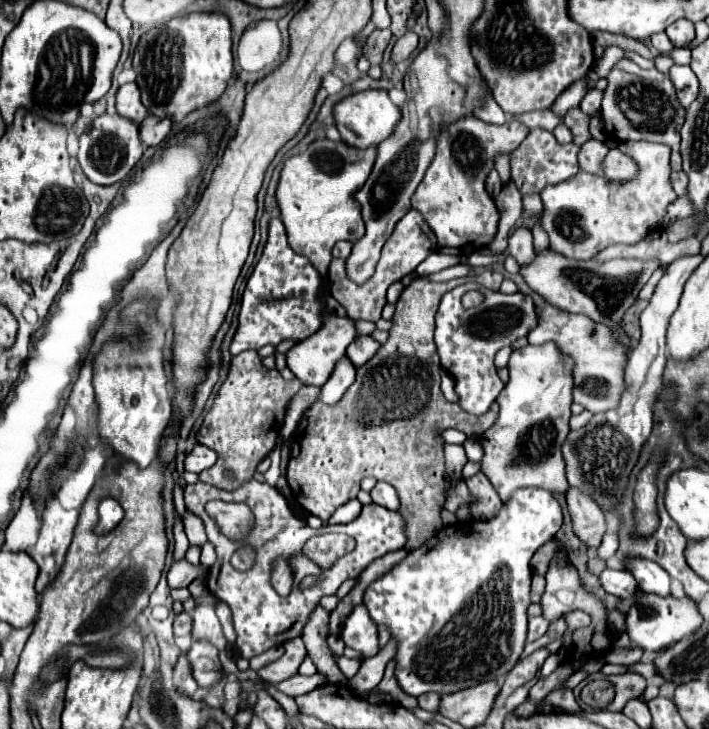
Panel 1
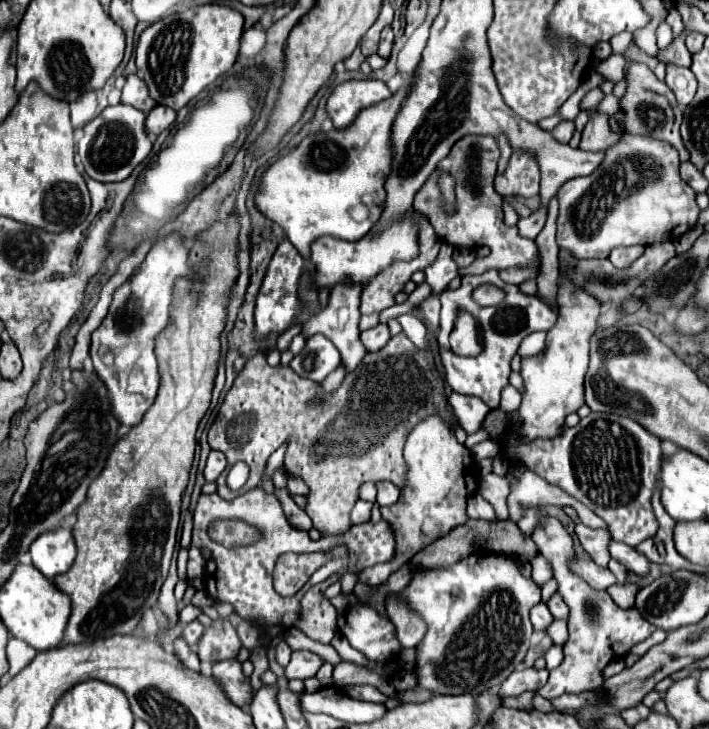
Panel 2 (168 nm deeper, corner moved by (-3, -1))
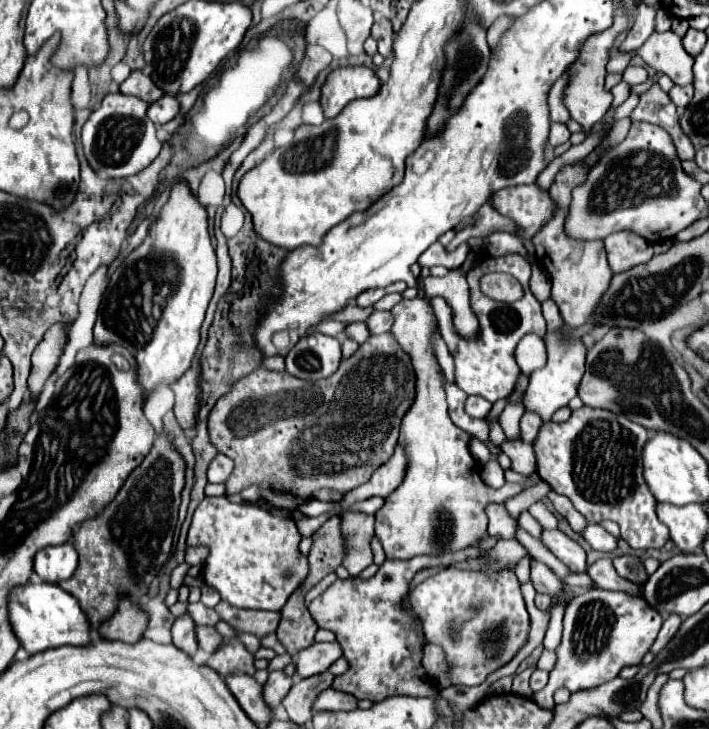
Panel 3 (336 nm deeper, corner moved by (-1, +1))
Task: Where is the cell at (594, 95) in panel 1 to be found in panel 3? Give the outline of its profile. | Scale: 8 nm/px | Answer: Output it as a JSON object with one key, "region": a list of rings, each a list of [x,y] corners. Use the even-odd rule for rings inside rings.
{"region":[[[627,66],[627,70],[623,72],[623,80],[633,86],[633,84],[641,84],[647,80],[647,70],[639,68],[639,66]]]}

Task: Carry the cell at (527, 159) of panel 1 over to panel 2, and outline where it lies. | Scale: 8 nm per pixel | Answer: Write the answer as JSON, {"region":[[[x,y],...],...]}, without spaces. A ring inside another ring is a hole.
{"region":[[[515,150],[505,174],[497,174],[494,186],[499,194],[523,194],[523,196],[535,196],[539,194],[539,180],[541,172],[535,162],[535,158],[527,152]]]}

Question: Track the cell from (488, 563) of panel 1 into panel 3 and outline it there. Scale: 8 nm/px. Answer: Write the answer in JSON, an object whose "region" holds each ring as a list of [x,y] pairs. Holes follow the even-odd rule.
{"region":[[[447,568],[417,584],[411,606],[423,620],[425,640],[443,648],[453,686],[479,686],[523,648],[529,614],[515,572],[467,572]]]}

